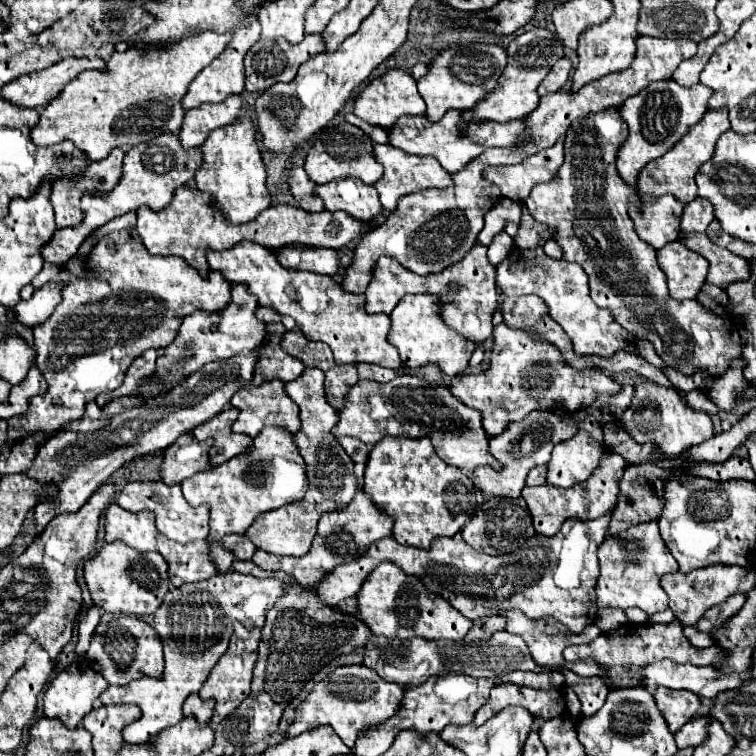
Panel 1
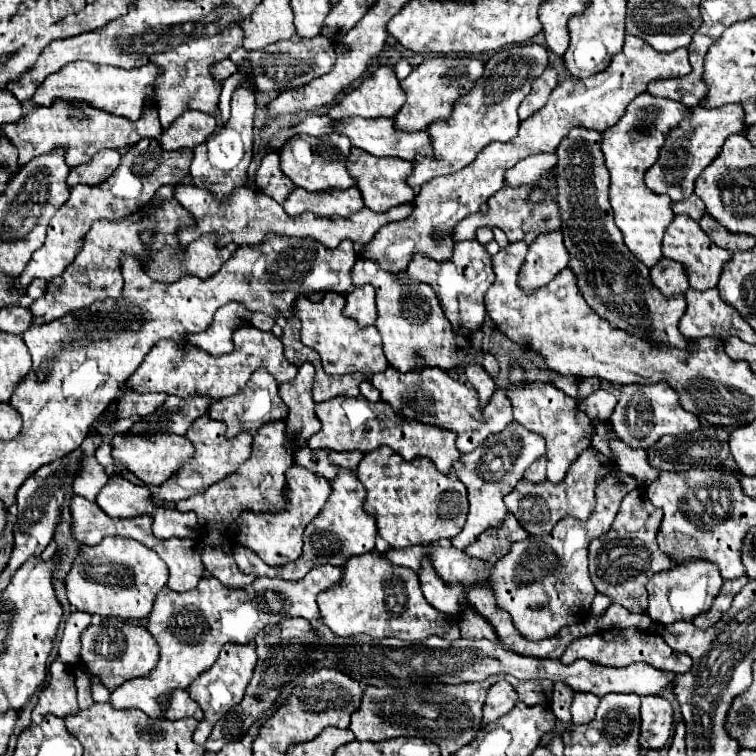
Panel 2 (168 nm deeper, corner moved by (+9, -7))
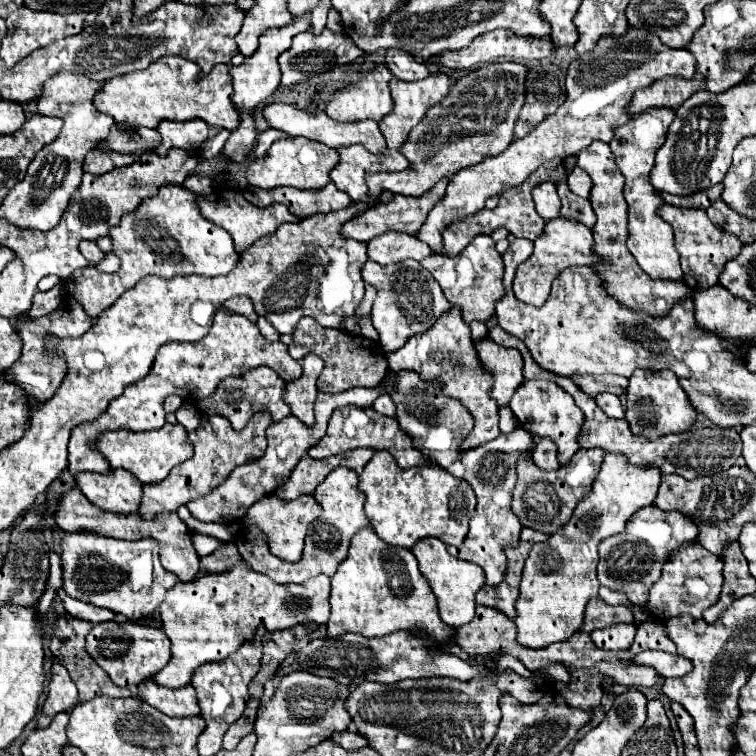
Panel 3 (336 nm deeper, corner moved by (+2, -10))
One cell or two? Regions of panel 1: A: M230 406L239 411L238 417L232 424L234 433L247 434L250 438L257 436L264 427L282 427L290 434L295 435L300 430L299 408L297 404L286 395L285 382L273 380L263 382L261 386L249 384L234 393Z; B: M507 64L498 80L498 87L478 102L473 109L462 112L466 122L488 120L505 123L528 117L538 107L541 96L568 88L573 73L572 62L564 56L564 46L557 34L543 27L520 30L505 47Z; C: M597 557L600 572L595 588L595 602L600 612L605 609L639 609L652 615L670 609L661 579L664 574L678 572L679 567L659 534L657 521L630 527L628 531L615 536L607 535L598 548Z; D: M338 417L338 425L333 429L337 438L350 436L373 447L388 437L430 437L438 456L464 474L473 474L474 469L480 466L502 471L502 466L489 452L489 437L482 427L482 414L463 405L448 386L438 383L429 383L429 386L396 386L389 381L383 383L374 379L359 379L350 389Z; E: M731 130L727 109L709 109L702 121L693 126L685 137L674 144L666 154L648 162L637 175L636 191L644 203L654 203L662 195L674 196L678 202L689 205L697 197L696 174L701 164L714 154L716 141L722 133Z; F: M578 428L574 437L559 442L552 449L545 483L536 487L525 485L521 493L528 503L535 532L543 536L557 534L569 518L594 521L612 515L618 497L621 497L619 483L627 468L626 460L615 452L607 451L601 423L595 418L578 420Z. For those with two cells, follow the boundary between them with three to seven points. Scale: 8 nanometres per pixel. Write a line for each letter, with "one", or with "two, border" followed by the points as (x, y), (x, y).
A: one
B: two, border (564, 58), (560, 58), (551, 67), (537, 86), (537, 93), (540, 96)
C: one
D: one
E: one
F: two, border (607, 451), (600, 464), (585, 480), (569, 487), (559, 487), (544, 483)

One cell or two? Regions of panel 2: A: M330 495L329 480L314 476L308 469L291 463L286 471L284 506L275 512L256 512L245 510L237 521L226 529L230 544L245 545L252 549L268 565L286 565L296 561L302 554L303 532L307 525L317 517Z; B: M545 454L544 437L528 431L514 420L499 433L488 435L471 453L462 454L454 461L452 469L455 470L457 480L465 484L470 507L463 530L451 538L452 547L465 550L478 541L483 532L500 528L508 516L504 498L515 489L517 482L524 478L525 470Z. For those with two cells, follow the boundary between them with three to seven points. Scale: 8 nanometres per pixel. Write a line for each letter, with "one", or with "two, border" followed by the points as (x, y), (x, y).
A: one
B: one

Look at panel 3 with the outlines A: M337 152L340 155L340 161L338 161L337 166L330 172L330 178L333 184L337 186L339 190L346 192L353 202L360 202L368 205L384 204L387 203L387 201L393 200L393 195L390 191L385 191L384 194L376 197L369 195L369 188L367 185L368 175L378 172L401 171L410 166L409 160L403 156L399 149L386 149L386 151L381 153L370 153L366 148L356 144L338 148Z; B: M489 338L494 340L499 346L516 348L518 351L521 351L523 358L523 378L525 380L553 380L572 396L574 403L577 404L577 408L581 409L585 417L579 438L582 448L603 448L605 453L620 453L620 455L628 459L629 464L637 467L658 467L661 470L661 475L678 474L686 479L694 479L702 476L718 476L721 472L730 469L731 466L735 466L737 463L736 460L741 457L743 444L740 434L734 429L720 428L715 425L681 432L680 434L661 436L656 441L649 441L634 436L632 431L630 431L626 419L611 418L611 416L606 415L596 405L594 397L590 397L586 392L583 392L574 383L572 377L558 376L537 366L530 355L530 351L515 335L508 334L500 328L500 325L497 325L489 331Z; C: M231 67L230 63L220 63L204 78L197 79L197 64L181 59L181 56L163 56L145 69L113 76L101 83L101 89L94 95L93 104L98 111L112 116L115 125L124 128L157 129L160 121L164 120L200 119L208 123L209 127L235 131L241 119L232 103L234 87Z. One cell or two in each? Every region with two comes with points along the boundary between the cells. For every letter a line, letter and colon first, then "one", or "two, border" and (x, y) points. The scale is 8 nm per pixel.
A: one
B: one
C: one

